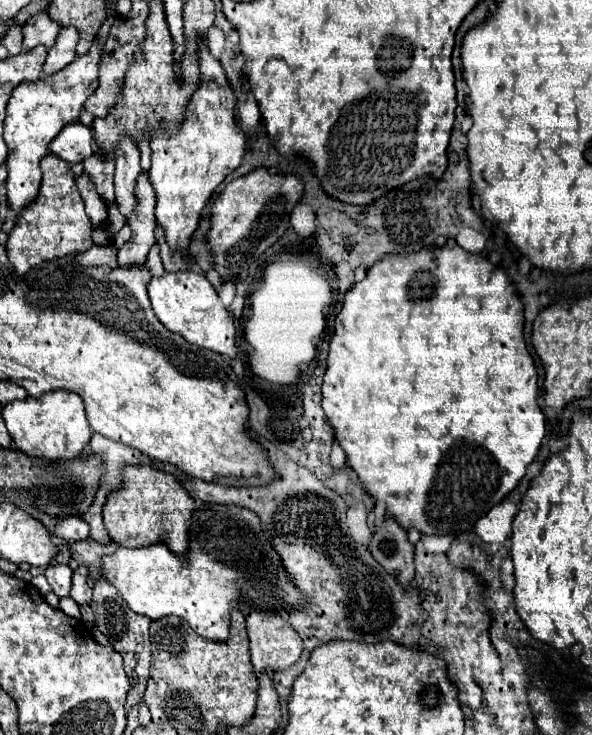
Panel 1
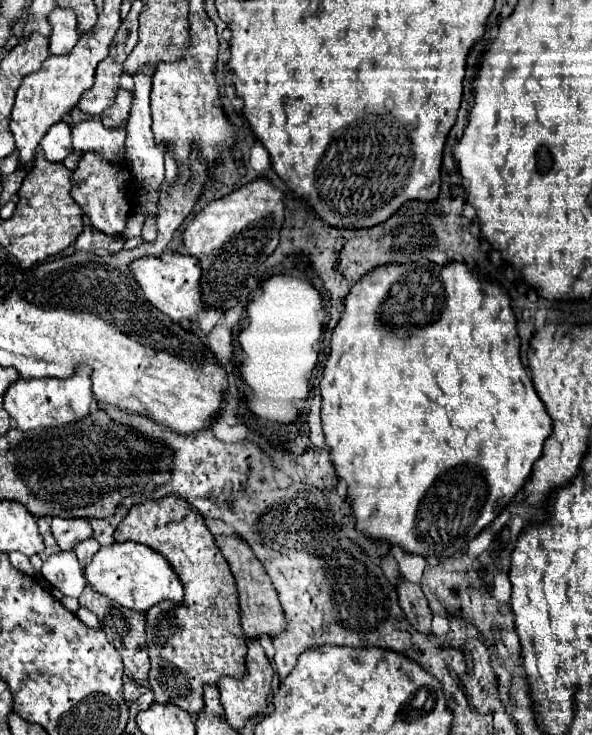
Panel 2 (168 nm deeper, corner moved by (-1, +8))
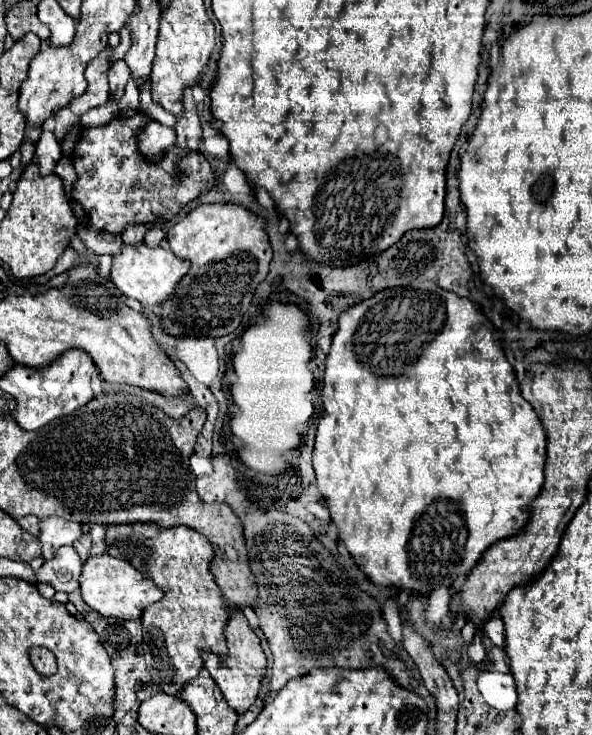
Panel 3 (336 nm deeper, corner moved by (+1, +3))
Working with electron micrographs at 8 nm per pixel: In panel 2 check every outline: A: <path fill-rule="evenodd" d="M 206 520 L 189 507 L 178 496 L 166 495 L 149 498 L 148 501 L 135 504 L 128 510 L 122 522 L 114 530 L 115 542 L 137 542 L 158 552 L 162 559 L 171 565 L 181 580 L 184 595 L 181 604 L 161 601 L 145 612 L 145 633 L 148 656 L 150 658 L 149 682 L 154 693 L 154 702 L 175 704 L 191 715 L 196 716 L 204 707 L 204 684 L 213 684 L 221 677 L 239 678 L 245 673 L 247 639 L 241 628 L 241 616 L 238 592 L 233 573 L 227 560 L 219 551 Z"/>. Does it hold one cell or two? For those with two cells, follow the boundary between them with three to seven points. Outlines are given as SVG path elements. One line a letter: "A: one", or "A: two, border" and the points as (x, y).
A: one

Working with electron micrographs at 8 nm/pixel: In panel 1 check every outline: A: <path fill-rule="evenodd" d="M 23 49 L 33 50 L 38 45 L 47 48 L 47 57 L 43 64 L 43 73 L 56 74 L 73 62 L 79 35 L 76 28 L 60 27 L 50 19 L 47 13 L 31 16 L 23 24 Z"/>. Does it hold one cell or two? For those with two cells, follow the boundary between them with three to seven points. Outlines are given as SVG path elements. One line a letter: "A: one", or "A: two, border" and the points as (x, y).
A: two, border (61, 27), (55, 41), (47, 49)

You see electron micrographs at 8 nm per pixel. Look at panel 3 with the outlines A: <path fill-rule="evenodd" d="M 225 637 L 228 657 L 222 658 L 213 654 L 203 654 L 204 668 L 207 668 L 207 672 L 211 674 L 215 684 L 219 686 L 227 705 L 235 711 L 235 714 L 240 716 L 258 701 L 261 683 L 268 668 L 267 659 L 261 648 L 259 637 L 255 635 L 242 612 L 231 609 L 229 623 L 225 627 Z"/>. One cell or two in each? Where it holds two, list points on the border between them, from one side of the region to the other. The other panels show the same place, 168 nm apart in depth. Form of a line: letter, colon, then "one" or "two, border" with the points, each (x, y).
A: one

